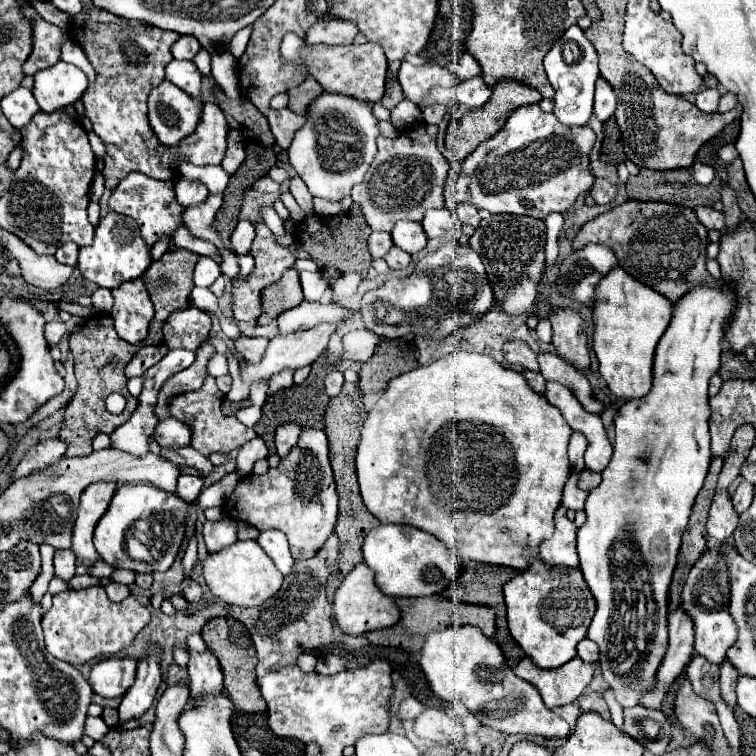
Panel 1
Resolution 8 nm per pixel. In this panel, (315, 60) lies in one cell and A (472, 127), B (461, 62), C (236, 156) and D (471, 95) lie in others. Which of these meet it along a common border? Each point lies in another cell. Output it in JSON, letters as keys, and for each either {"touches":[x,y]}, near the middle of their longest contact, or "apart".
{"A":"apart","B":"apart","C":"apart","D":"apart"}

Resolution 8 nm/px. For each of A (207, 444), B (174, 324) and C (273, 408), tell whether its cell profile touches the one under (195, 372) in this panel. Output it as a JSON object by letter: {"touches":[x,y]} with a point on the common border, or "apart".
{"A":{"touches":[182,392]},"B":{"touches":[201,345]},"C":"apart"}

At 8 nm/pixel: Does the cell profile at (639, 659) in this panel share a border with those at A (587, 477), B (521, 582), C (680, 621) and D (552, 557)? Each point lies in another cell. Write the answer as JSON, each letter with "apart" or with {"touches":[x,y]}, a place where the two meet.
{"A":{"touches":[598,484]},"B":{"touches":[592,597]},"C":{"touches":[661,661]},"D":{"touches":[576,548]}}

